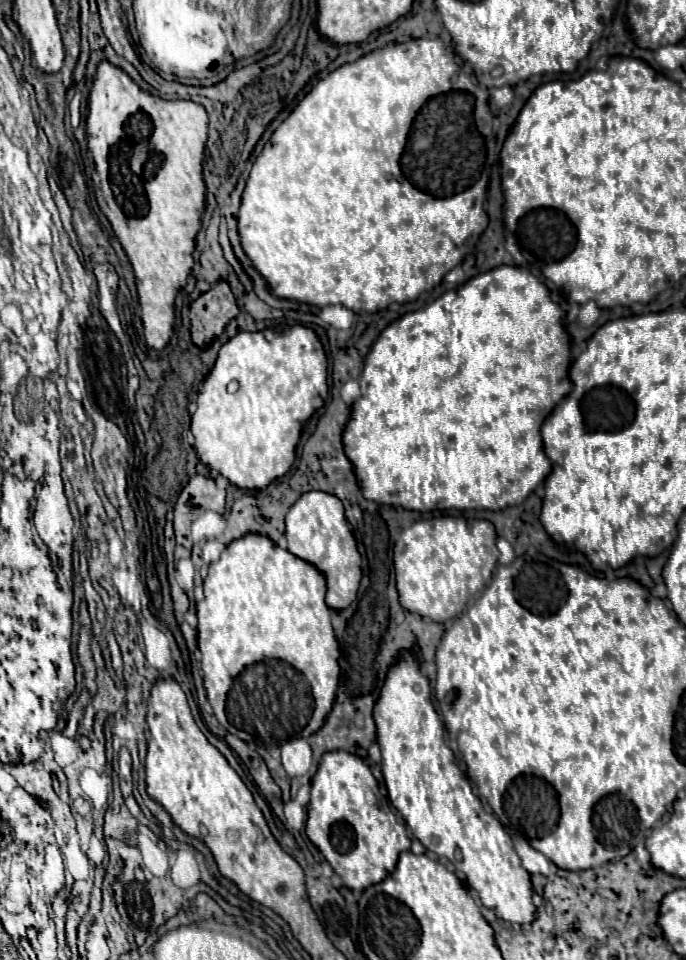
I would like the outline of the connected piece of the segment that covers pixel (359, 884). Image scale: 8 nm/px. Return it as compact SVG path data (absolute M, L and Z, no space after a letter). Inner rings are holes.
M328 751L322 755L318 771L312 777L306 835L320 849L342 883L356 891L386 879L394 871L400 853L410 849L406 827L380 795L370 767L346 751Z

